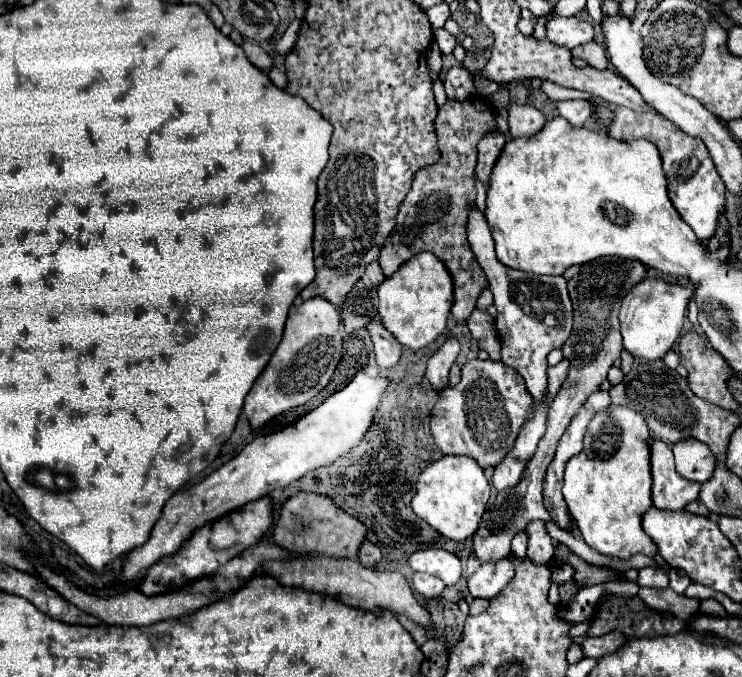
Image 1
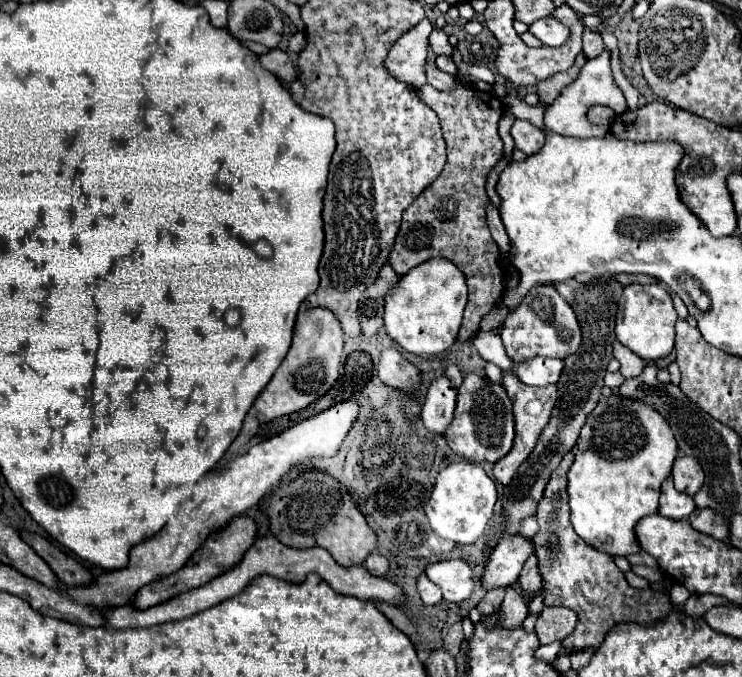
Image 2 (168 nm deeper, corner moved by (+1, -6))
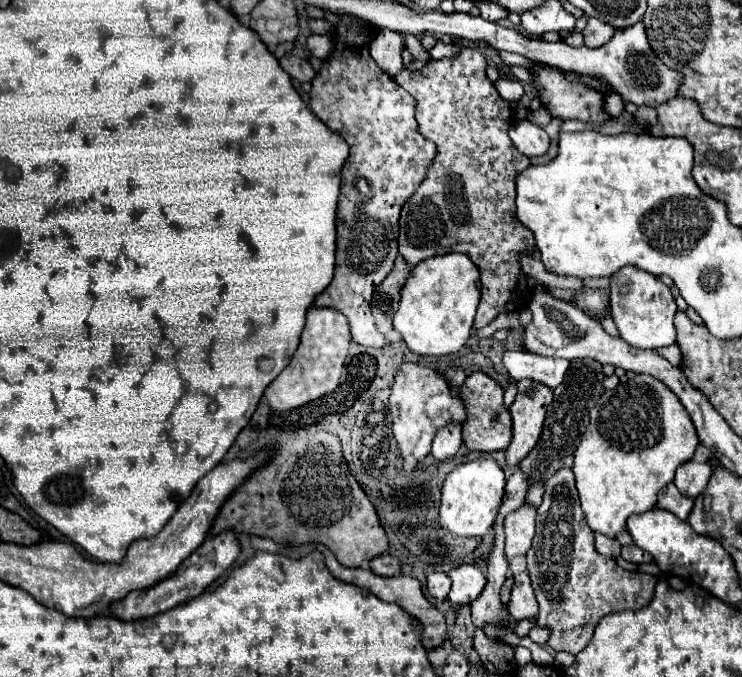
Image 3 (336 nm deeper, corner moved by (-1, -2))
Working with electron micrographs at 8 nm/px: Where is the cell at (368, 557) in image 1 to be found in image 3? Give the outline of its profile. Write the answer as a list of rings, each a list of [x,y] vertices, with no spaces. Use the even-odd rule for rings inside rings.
[[[382,554],[380,558],[370,560],[370,570],[380,576],[396,576],[396,574],[400,574],[400,568],[402,568],[400,560],[390,554]]]

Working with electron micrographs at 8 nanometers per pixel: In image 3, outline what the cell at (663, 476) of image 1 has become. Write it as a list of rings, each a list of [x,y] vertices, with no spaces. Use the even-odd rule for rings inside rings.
[[[668,484],[664,490],[660,490],[656,506],[662,508],[662,510],[668,510],[672,514],[676,514],[680,520],[686,520],[688,514],[690,514],[690,510],[692,510],[692,506],[694,506],[694,500],[688,498],[688,496],[684,496],[684,494],[680,494],[674,484]]]

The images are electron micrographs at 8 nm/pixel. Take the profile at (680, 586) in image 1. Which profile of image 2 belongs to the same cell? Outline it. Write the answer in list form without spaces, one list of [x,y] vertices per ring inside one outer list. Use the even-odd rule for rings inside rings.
[[[672,584],[672,588],[670,588],[668,596],[670,596],[670,600],[672,600],[672,604],[674,604],[674,606],[680,606],[680,604],[684,604],[684,602],[688,600],[690,592],[688,592],[682,584]]]

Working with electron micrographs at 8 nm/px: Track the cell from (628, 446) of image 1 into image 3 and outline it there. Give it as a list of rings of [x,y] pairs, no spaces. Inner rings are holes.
[[[634,376],[626,384],[618,384],[618,388],[606,390],[602,400],[598,400],[590,410],[590,424],[574,452],[572,466],[588,526],[594,532],[602,532],[614,538],[626,528],[628,516],[652,510],[656,506],[656,494],[674,480],[674,472],[680,464],[694,458],[698,444],[700,440],[688,412],[664,382],[652,376]]]

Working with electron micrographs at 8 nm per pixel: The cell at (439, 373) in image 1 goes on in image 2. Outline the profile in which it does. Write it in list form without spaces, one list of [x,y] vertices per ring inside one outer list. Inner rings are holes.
[[[438,374],[430,382],[422,406],[422,422],[428,430],[436,434],[444,434],[454,414],[456,392],[458,392],[456,386],[444,374]]]

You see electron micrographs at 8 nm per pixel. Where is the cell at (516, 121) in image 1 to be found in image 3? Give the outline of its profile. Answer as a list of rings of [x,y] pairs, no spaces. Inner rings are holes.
[[[518,120],[514,122],[512,130],[510,130],[510,138],[514,142],[514,146],[526,156],[526,158],[534,158],[534,156],[542,156],[548,152],[550,148],[550,138],[546,134],[544,128],[534,126],[528,120]]]

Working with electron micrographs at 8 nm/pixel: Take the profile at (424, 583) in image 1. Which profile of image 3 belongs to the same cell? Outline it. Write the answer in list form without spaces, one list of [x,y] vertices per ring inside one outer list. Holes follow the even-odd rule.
[[[434,572],[428,576],[428,592],[430,596],[434,596],[436,600],[446,600],[448,590],[452,586],[452,580],[448,580],[448,574],[444,572]]]

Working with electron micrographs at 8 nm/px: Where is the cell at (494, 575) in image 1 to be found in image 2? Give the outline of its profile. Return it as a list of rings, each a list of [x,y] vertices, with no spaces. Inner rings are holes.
[[[514,534],[510,538],[502,538],[486,562],[484,574],[480,578],[486,590],[506,588],[514,584],[522,572],[522,564],[532,554],[532,544],[522,534]]]

